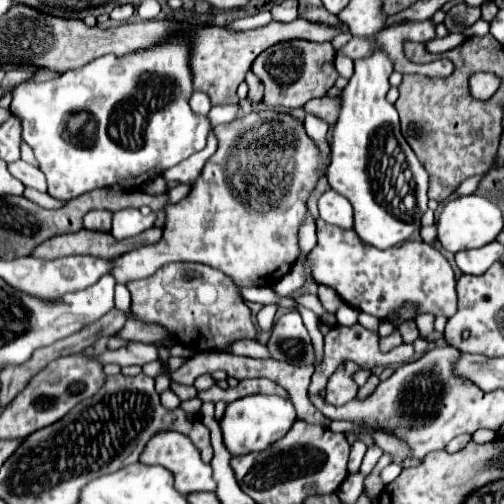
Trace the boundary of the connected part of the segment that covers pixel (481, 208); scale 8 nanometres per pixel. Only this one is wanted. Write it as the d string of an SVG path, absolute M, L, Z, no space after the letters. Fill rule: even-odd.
M469 195L469 197L455 197L445 203L439 219L437 219L437 241L443 245L445 251L457 253L463 249L477 249L483 247L501 233L503 217L495 203L485 197Z

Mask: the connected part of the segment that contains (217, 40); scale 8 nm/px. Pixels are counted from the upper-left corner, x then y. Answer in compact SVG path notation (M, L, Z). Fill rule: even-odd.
M295 19L291 23L271 21L265 27L243 31L243 33L229 33L223 27L197 27L195 39L193 39L193 57L191 57L193 89L203 91L209 97L211 105L235 105L239 101L237 87L245 81L245 75L251 69L253 59L261 51L265 51L269 45L291 41L291 39L307 39L307 41L325 43L325 41L333 41L333 37L345 31L349 31L349 27L341 21L337 25L325 25L325 23L313 23L307 19Z

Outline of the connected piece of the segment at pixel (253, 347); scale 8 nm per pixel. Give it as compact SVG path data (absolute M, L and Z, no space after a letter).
M241 339L241 341L235 341L228 350L229 353L235 353L235 355L247 355L247 357L271 357L267 347L253 341L253 339Z

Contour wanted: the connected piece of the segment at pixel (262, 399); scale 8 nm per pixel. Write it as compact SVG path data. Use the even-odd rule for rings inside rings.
M249 395L229 403L219 425L223 431L223 443L227 451L231 455L247 455L253 451L263 451L265 447L281 439L291 429L295 419L297 415L291 401L277 395Z

